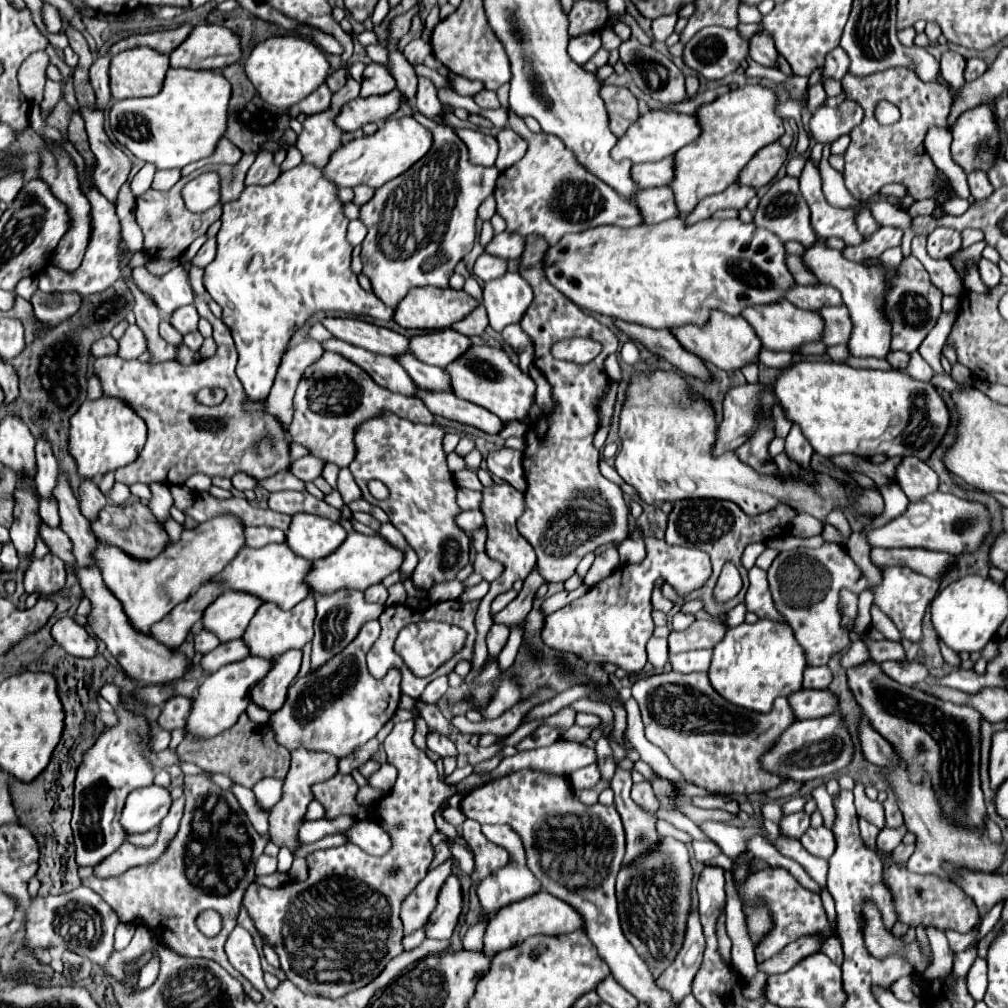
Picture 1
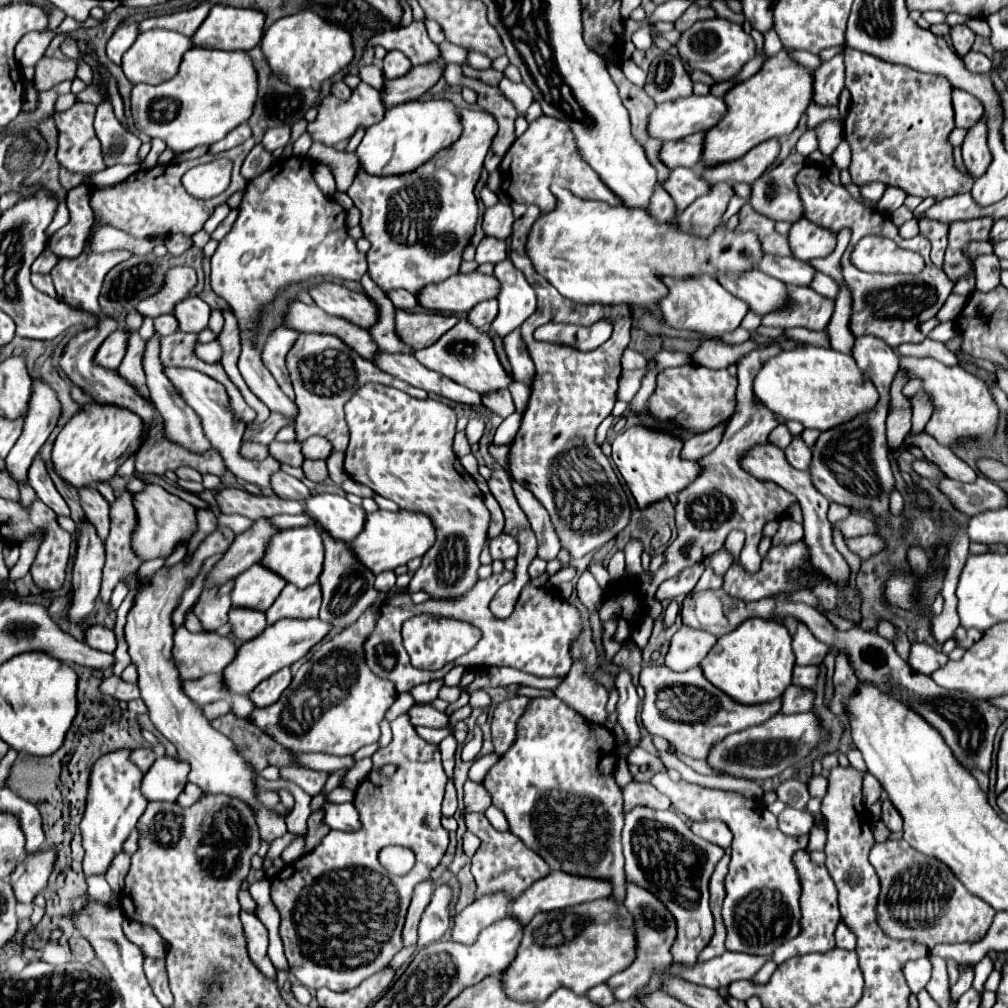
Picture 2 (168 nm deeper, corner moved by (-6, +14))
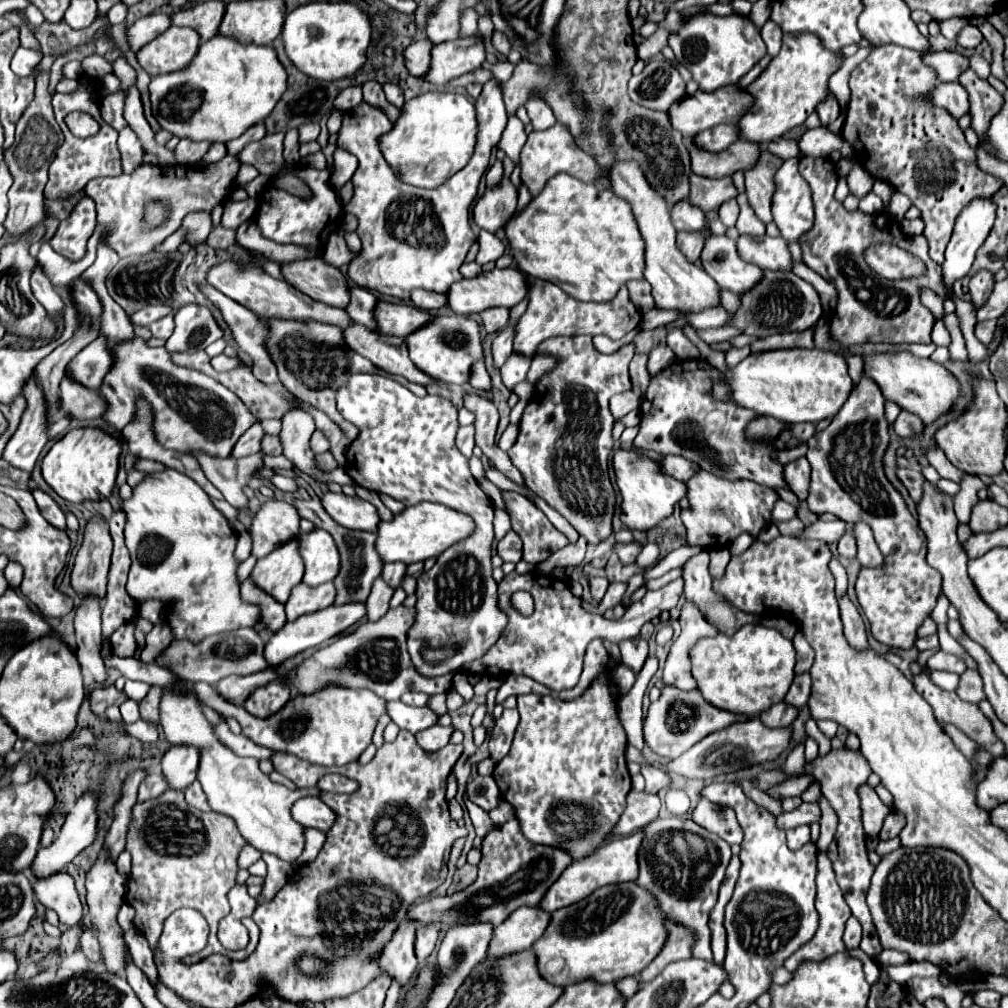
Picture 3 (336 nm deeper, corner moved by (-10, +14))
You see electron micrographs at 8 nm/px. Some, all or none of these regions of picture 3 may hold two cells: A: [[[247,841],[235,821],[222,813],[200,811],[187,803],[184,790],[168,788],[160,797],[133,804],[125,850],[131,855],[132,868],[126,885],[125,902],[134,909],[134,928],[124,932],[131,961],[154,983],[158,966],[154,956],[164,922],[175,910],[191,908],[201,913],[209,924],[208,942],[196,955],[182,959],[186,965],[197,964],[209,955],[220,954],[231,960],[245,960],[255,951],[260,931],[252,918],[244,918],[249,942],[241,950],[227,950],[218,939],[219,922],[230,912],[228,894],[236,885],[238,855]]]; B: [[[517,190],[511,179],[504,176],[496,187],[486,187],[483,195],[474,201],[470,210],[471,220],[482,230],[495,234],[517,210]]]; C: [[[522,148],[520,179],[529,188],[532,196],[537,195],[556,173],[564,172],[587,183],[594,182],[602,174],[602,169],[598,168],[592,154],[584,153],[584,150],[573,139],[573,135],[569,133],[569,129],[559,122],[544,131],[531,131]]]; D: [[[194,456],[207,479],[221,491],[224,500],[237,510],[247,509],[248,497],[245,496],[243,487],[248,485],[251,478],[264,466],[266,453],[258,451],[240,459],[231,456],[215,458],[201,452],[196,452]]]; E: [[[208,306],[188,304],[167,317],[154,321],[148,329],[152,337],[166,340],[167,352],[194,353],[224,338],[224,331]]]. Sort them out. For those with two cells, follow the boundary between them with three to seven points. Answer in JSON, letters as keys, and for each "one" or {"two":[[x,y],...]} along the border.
{"A":{"two":[[133,928],[145,939],[155,953]]},"B":"one","C":"one","D":"one","E":{"two":[[173,313],[173,331],[165,339]]}}

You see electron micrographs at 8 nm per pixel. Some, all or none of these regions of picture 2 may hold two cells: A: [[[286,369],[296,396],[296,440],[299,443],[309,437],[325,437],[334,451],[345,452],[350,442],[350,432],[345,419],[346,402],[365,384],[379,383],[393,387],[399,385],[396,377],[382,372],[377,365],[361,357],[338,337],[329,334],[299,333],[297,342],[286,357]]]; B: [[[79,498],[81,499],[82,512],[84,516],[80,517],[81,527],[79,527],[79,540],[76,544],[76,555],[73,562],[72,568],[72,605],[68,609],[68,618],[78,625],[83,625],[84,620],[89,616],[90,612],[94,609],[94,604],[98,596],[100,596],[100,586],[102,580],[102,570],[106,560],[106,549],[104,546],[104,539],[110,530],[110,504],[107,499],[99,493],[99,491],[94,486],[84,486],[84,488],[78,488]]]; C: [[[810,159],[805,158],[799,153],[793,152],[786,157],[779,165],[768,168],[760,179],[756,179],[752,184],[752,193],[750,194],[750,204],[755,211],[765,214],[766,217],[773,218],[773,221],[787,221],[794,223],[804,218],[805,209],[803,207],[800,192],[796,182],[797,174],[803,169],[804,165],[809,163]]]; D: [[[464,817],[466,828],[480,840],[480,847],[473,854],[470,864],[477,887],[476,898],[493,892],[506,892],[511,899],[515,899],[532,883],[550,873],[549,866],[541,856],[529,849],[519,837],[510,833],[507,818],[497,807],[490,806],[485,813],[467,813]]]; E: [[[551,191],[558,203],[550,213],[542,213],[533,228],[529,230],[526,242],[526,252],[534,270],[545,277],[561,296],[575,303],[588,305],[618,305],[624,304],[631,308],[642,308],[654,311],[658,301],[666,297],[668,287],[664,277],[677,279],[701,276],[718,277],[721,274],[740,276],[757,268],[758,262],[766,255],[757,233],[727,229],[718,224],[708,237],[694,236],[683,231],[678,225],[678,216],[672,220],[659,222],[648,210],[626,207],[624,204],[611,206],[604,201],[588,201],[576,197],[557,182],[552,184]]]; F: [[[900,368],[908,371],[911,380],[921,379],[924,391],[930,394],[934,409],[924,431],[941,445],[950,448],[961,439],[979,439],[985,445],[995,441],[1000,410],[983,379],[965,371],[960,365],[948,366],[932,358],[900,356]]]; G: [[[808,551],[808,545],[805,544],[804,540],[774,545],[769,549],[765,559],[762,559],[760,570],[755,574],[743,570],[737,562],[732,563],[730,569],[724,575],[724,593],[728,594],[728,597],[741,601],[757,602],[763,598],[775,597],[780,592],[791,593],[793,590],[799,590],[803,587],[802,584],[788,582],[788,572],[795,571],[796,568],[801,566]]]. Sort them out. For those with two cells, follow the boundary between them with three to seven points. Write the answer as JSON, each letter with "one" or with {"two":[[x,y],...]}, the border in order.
{"A":"one","B":{"two":[[84,515],[85,519],[96,530],[97,535],[103,540]]},"C":"one","D":{"two":[[484,813],[483,815],[496,829],[509,831]]},"E":"one","F":"one","G":"one"}

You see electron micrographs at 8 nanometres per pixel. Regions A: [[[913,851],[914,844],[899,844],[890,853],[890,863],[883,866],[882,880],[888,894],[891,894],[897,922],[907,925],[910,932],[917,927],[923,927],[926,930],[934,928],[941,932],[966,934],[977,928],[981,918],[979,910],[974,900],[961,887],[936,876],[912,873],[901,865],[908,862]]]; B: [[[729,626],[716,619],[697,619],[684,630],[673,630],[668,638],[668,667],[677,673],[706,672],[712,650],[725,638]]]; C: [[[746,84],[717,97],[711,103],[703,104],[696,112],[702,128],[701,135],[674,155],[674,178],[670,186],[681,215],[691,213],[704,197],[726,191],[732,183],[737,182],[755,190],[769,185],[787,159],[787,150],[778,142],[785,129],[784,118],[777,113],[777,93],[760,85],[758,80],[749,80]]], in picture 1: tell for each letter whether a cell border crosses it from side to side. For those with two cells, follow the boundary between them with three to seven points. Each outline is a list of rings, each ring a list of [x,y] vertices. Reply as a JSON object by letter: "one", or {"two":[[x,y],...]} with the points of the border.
{"A":"one","B":{"two":[[711,650],[707,648],[683,650],[670,655]]},"C":{"two":[[777,142],[763,146],[743,167],[736,181]]}}

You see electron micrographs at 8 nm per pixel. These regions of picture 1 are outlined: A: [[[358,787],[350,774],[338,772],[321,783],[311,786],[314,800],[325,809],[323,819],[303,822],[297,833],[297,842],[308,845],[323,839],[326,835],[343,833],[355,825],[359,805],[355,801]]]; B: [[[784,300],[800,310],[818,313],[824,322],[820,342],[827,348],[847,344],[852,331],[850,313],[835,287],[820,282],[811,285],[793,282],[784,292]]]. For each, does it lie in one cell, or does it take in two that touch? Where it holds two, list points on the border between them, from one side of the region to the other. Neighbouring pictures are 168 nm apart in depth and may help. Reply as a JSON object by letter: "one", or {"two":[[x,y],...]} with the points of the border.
{"A":{"two":[[355,817],[342,814],[331,819],[324,818]]},"B":{"two":[[843,305],[821,306],[815,311]]}}

